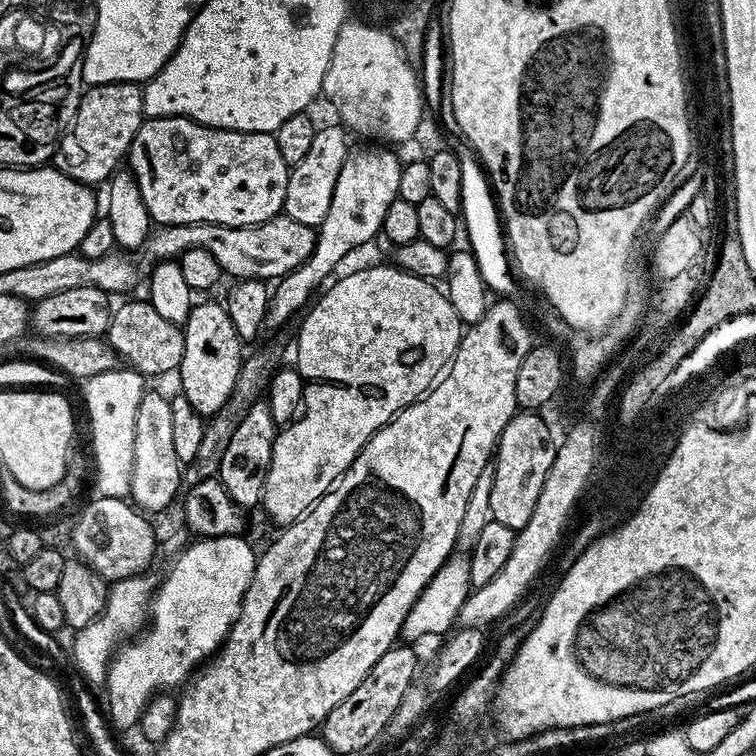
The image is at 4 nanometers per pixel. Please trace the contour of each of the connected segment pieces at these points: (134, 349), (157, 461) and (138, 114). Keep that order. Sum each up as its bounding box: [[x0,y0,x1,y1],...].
[[106,300,185,377],[130,391,182,513],[70,80,146,185]]

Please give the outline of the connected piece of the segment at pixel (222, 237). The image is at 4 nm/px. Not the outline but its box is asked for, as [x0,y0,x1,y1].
[146,214,317,281]

